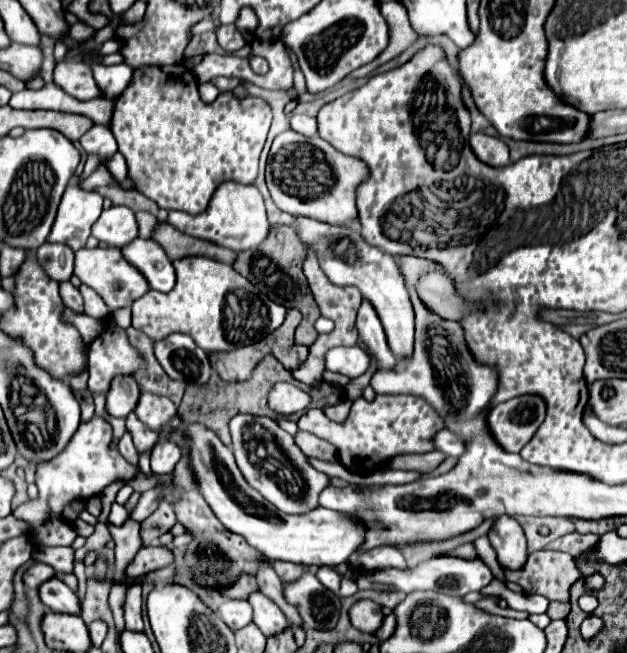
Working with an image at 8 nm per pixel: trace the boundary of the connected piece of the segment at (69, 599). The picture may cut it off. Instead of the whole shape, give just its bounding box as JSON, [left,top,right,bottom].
[40,578,82,616]

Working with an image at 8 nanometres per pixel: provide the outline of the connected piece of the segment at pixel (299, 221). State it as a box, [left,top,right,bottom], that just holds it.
[294,216,414,360]

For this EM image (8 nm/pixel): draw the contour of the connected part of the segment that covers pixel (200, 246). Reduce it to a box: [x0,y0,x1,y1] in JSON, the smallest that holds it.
[154,222,238,264]

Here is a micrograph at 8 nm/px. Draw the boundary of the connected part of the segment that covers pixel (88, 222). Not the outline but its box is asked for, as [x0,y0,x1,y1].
[48,186,102,250]

